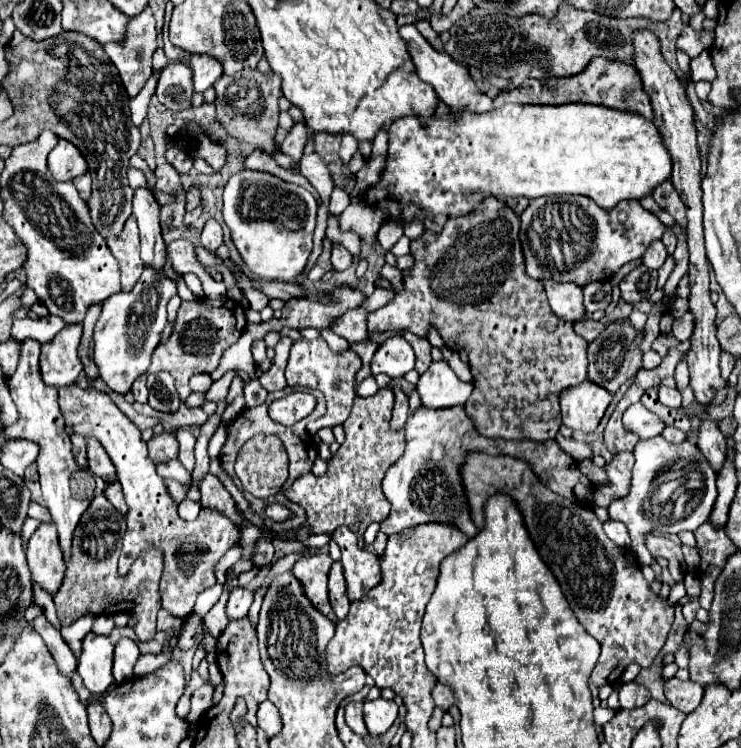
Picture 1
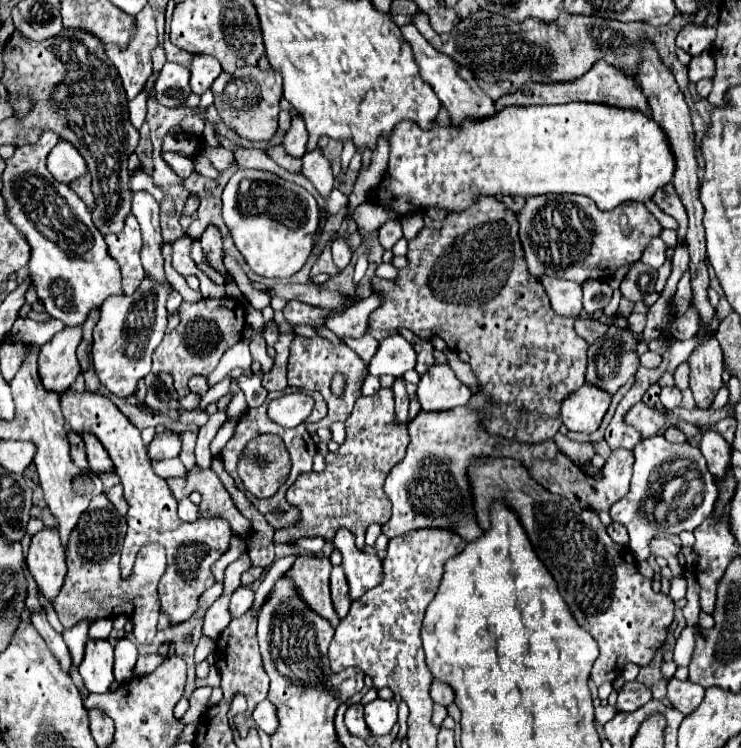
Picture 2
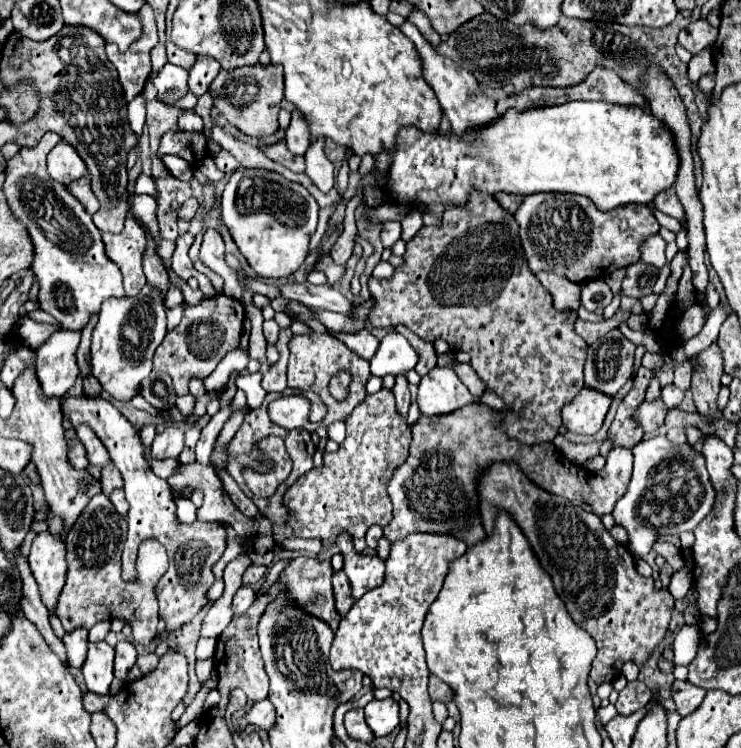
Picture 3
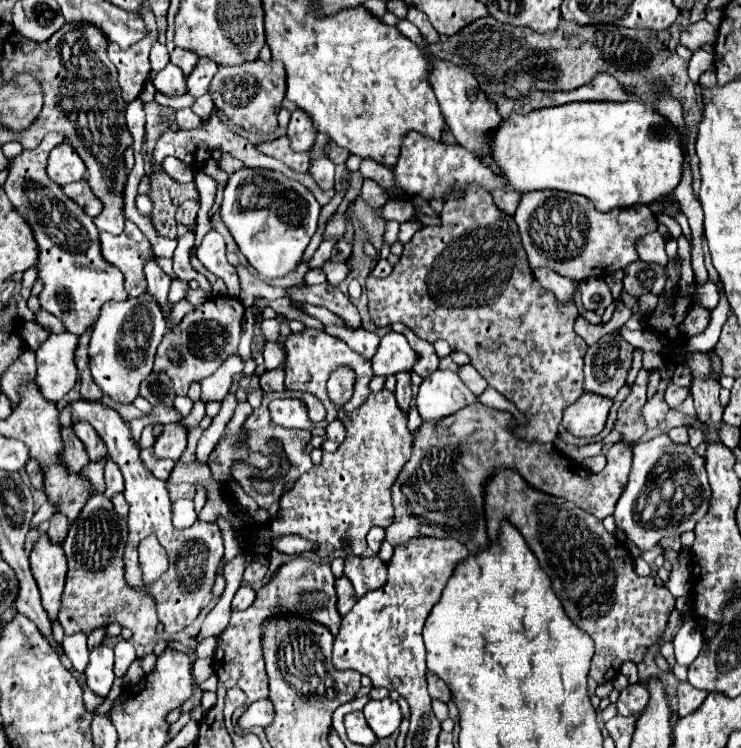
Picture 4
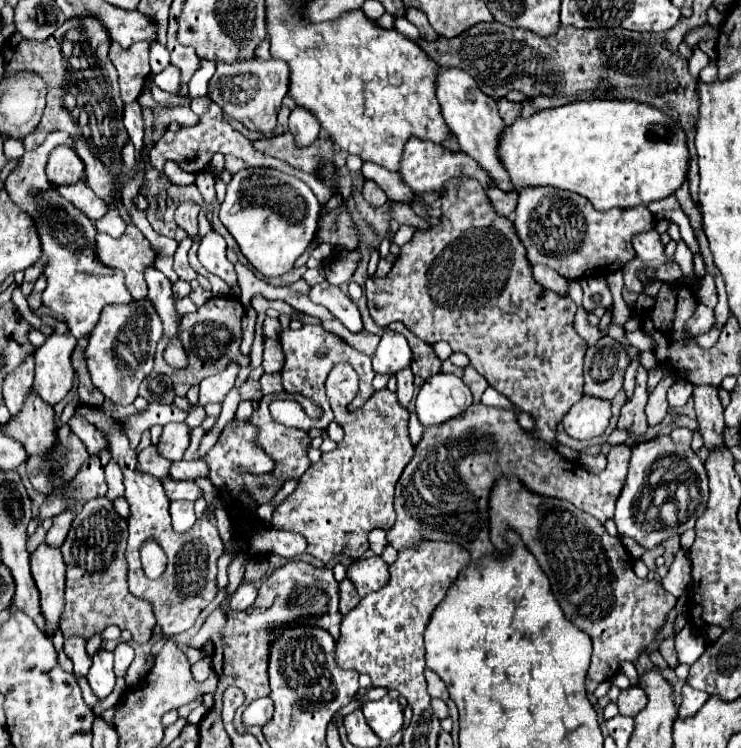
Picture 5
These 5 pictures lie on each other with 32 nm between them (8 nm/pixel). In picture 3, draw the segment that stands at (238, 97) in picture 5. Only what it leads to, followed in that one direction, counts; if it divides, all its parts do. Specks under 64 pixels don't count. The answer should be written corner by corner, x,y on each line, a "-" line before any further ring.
260,62
232,70
222,68
210,84
210,94
216,110
220,110
220,114
224,114
226,120
238,126
242,132
256,138
270,136
278,130
278,112
284,98
284,72
278,64
262,66

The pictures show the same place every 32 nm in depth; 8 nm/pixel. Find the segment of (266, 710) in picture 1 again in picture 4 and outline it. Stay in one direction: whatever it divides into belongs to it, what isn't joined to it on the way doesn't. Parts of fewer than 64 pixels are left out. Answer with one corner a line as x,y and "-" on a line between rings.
262,698
262,700
256,700
252,702
246,712
242,714
240,718
240,724
242,728
252,728
252,726
266,726
272,722
272,716
274,716
274,706
270,702
270,698

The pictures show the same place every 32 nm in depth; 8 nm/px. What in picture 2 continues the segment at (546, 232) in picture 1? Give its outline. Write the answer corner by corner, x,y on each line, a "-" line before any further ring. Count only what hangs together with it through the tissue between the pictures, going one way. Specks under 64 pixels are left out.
530,196
516,216
520,222
520,242
532,276
560,276
576,284
600,280
592,274
608,276
608,270
638,262
644,244
662,232
660,222
644,204
620,204
620,208
612,212
600,212
596,204
584,196

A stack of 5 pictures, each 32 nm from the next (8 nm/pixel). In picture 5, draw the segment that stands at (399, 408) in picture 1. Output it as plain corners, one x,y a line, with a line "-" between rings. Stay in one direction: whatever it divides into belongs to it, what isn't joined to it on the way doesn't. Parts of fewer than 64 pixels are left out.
404,368
394,374
398,380
398,400
402,406
408,406
408,402
414,396
414,374
410,368

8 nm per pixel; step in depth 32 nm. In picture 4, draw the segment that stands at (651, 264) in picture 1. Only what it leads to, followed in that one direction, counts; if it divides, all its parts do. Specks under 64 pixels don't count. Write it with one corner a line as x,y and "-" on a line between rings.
650,232
648,236
636,240
636,250
638,250
638,258
644,262
658,262
658,264
668,262
668,256
664,252
664,240
658,232

